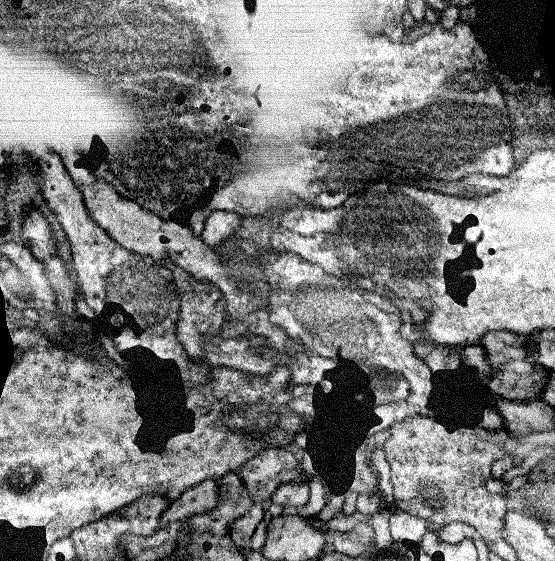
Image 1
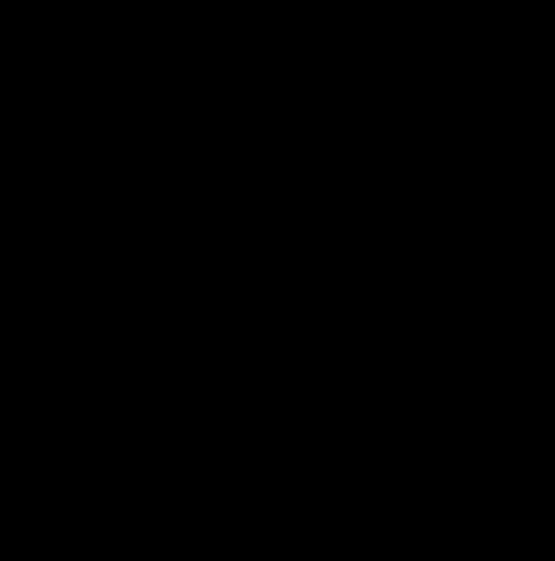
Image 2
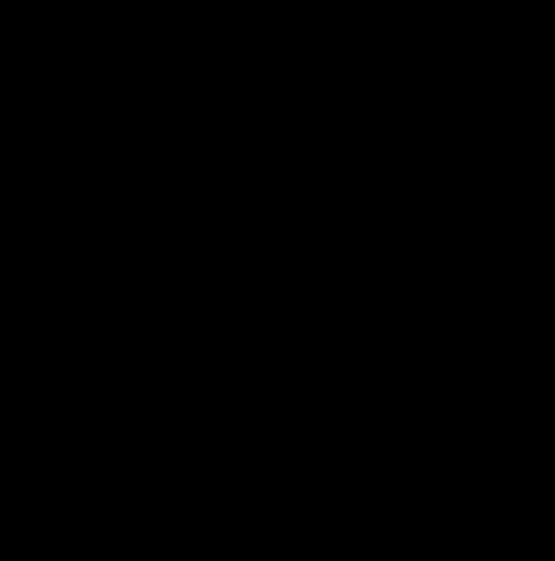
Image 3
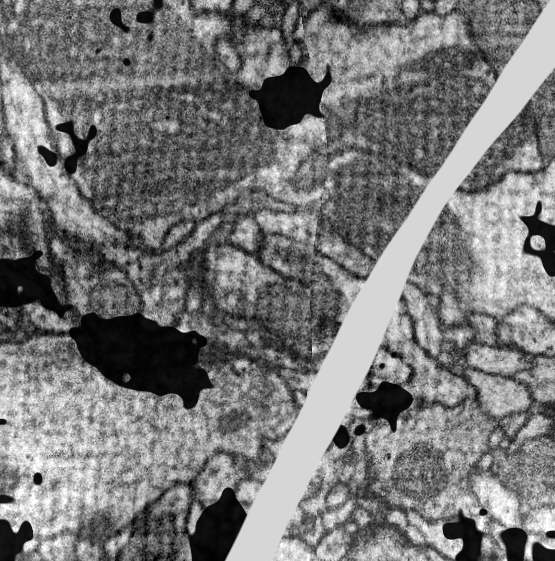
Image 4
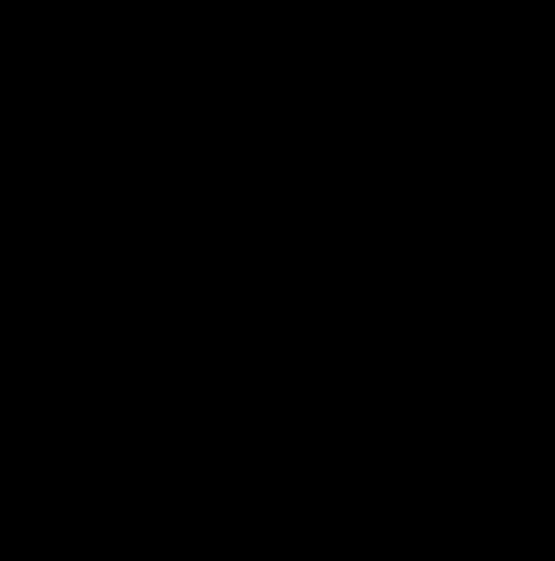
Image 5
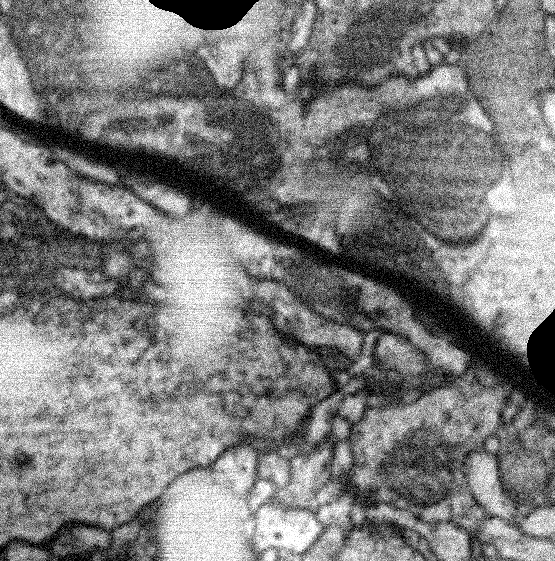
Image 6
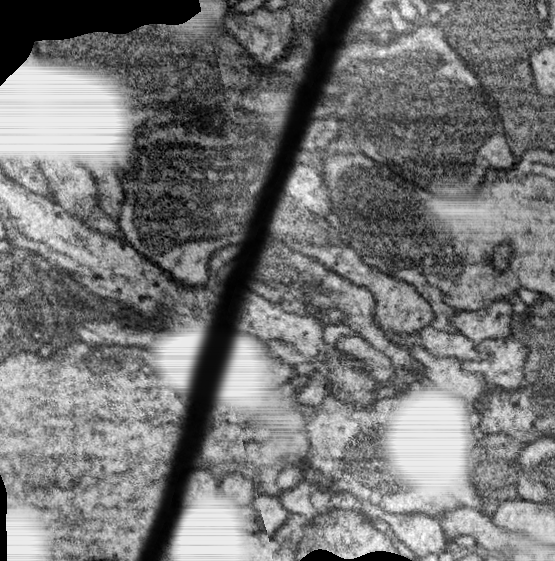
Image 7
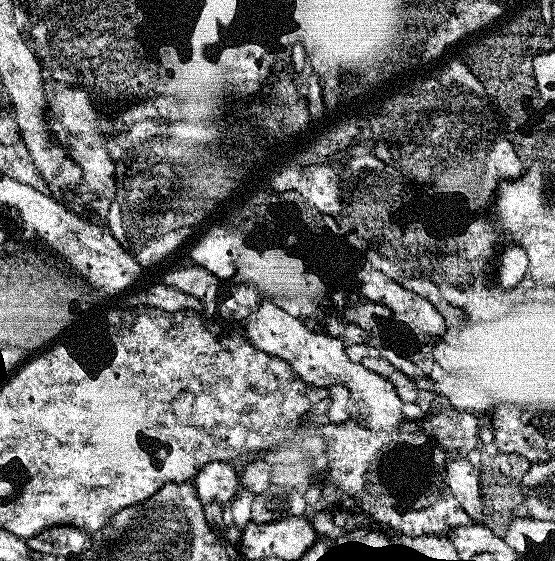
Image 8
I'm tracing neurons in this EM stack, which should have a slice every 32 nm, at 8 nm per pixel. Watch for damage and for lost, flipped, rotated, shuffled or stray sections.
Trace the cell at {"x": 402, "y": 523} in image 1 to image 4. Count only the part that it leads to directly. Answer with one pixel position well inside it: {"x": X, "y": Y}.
{"x": 396, "y": 516}

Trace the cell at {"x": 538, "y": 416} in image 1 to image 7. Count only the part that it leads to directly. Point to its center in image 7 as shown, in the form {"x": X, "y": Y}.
{"x": 446, "y": 374}

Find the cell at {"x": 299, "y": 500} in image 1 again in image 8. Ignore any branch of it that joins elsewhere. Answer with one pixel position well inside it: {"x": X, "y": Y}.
{"x": 258, "y": 475}

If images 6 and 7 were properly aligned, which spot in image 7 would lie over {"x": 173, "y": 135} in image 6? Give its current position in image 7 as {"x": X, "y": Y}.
{"x": 220, "y": 132}

